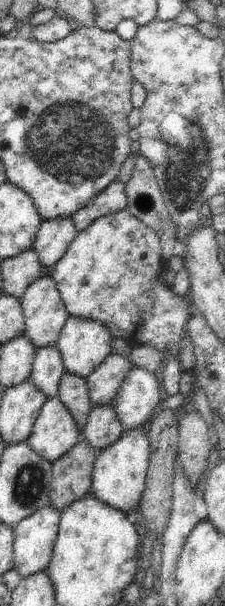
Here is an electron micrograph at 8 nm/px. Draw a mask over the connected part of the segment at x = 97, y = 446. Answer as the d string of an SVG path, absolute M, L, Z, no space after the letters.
M112 404L95 407L87 419L83 435L96 454L118 442L125 431Z

